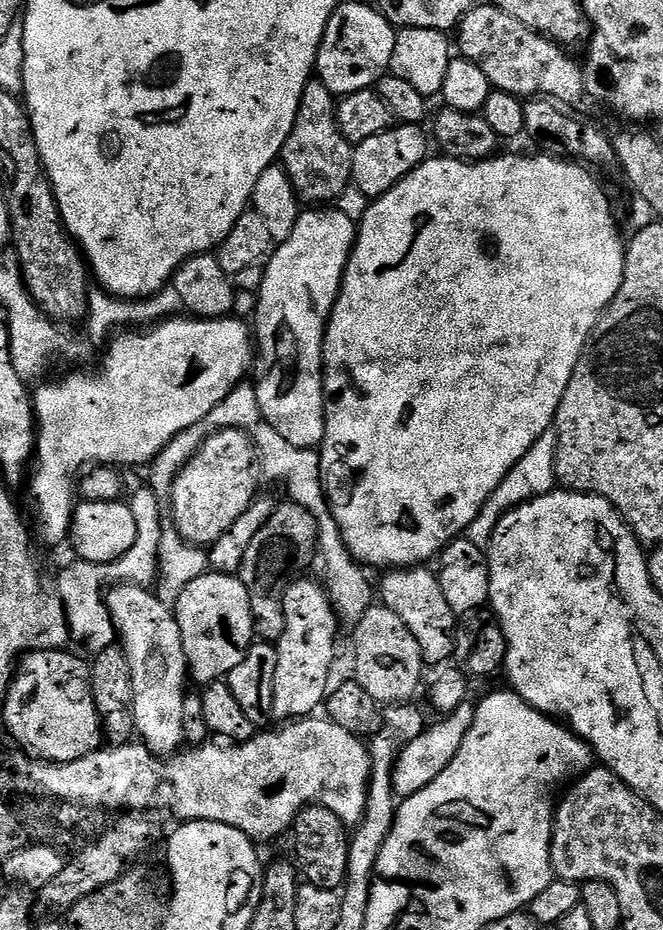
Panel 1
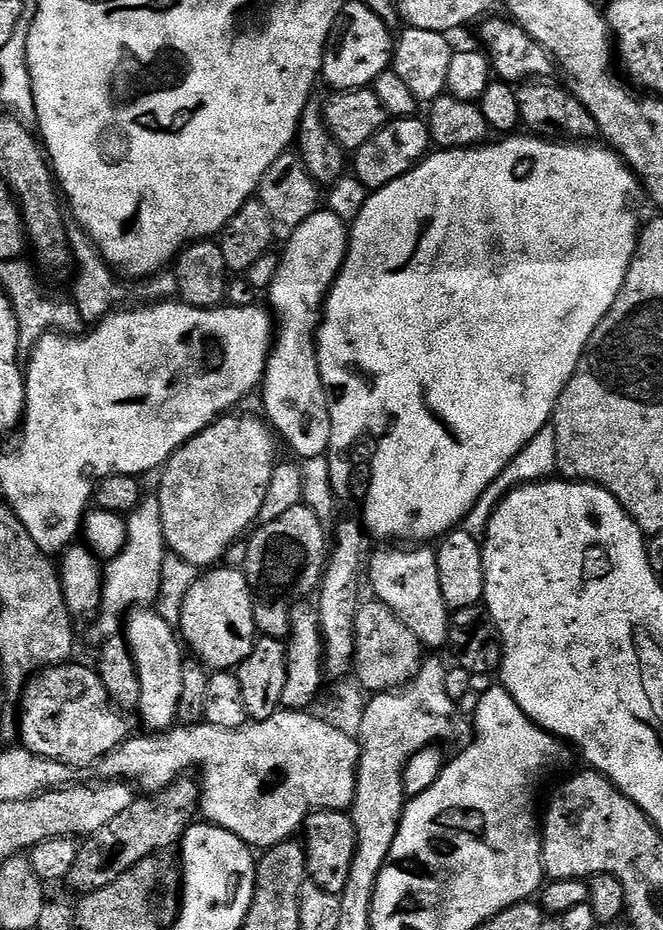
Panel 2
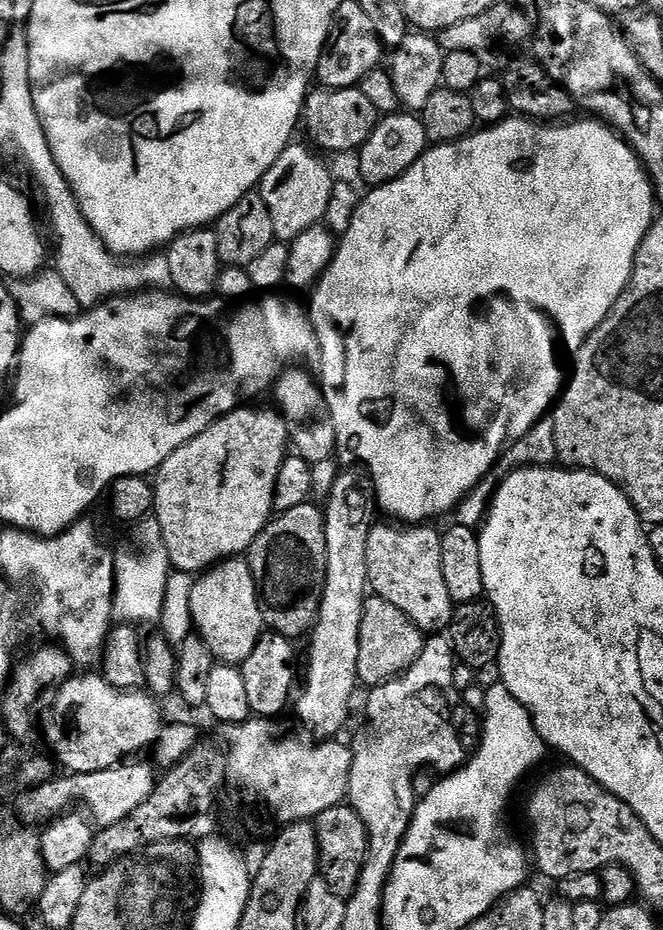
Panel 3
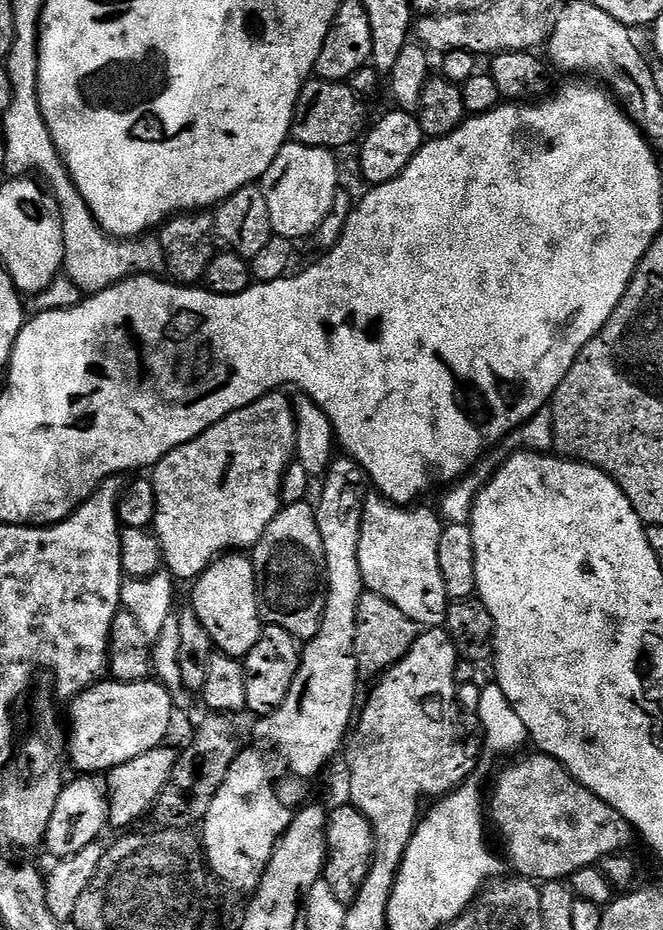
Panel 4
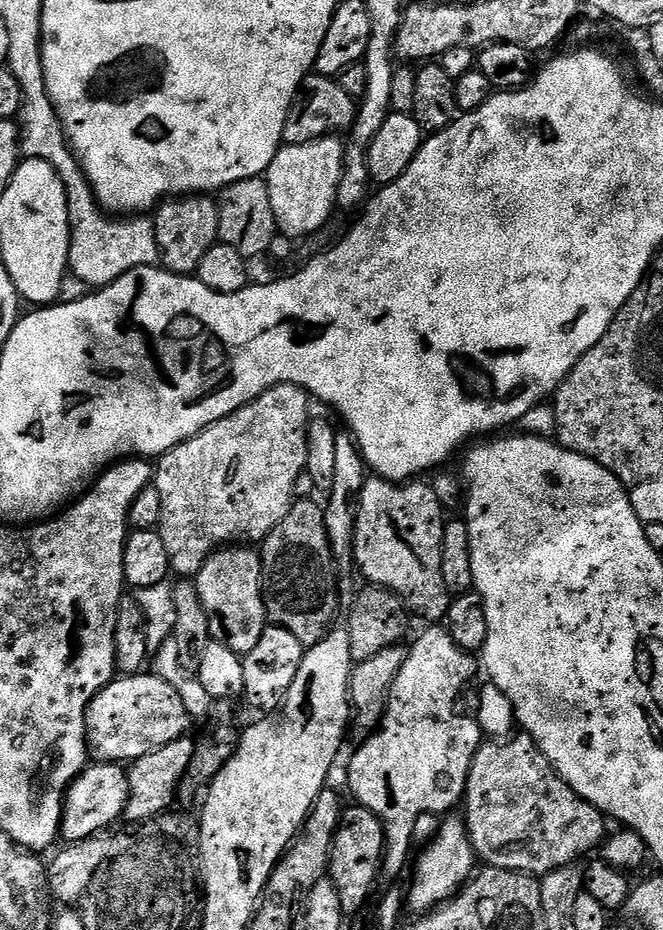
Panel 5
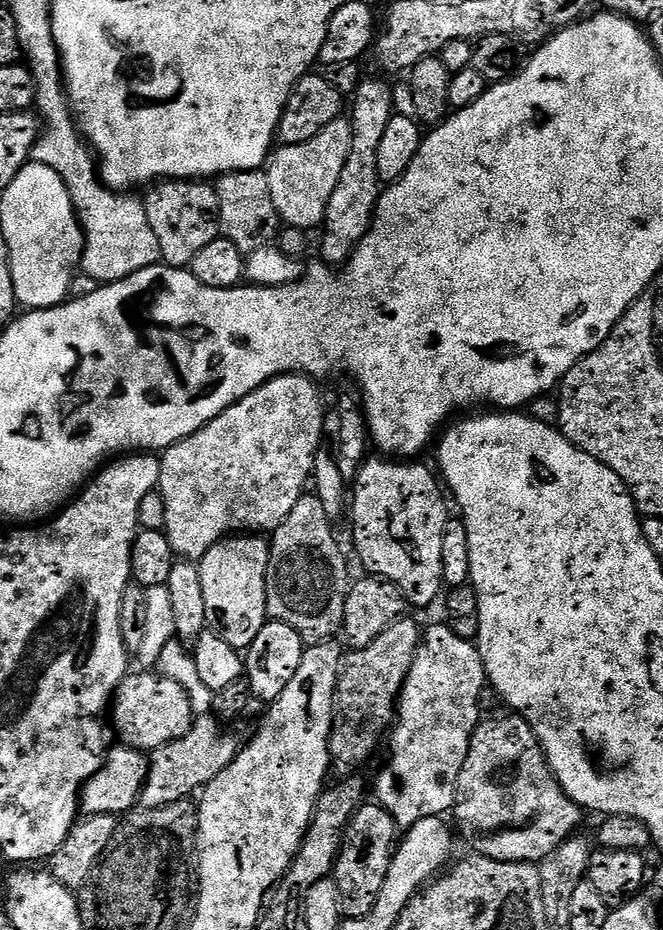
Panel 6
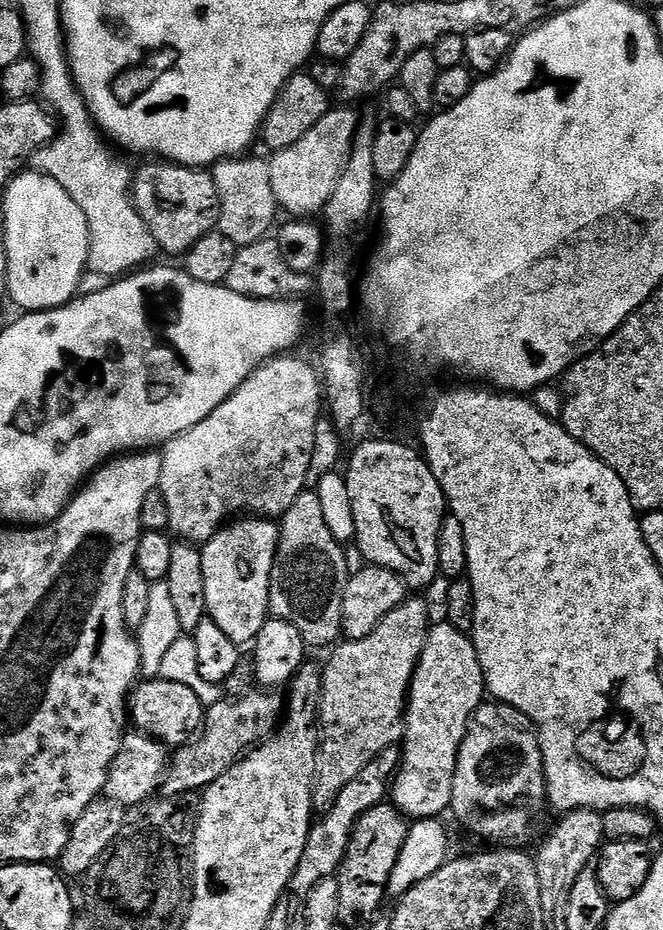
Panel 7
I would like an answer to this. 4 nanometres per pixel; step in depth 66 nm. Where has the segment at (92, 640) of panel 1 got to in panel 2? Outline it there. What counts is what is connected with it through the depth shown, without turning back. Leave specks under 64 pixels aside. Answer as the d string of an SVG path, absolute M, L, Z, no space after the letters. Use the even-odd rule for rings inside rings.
M154 494L143 495L139 506L127 515L127 544L114 559L105 563L102 570L101 581L101 613L106 613L106 617L99 620L96 628L99 637L112 636L117 633L118 620L130 610L139 606L148 606L155 603L157 595L161 590L162 562L168 555L168 547L165 542L165 532L162 530L161 506Z

